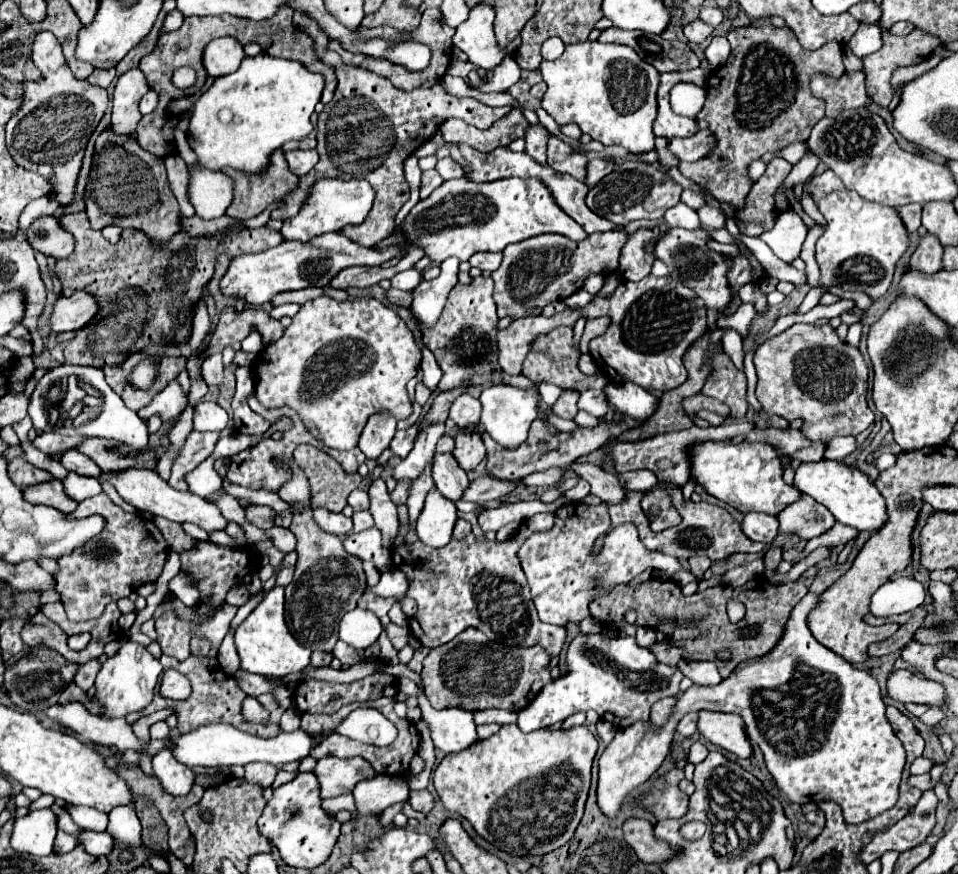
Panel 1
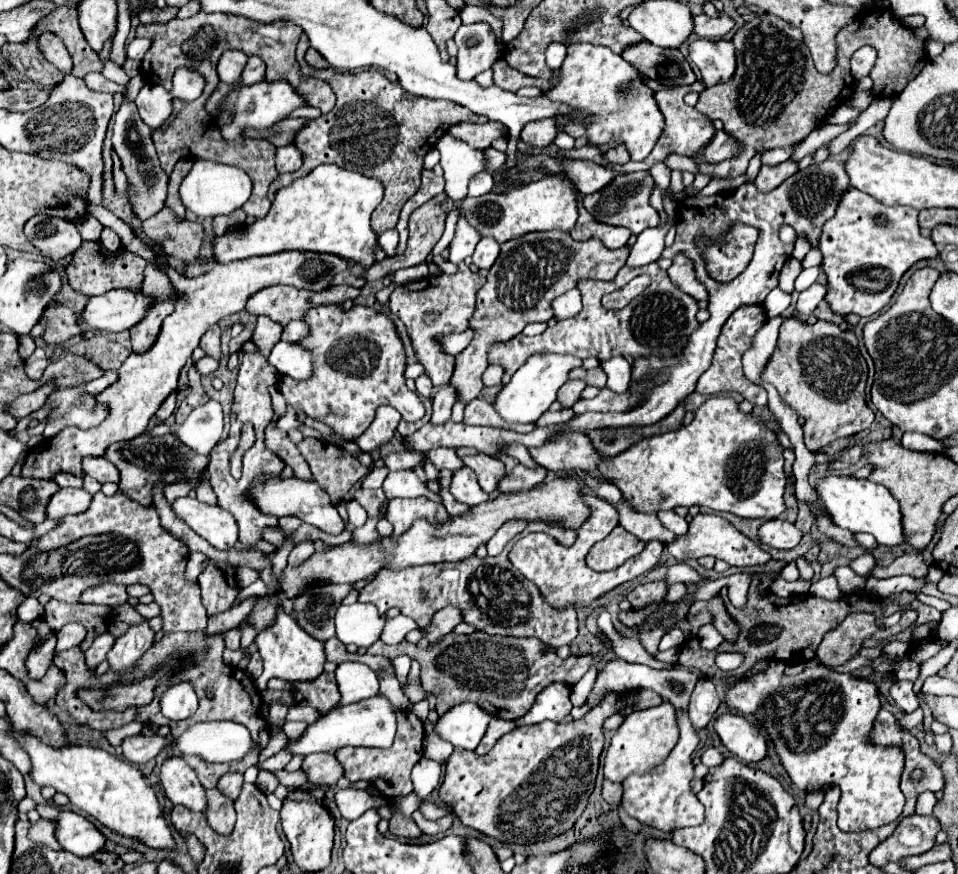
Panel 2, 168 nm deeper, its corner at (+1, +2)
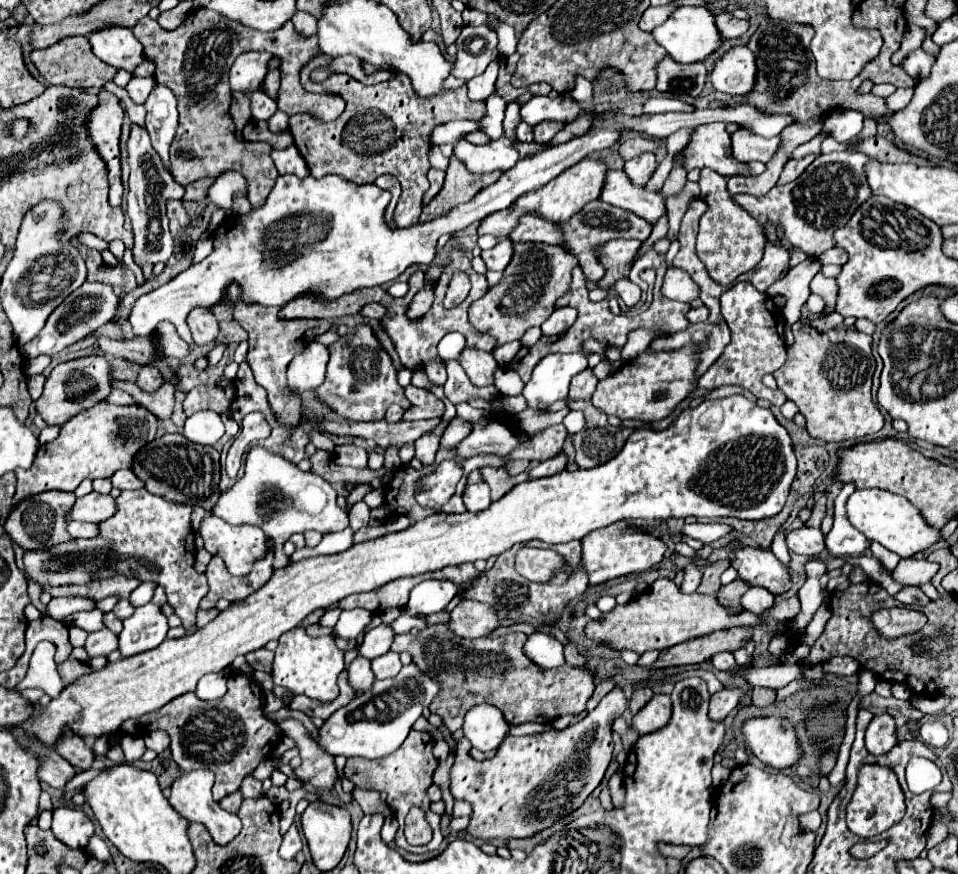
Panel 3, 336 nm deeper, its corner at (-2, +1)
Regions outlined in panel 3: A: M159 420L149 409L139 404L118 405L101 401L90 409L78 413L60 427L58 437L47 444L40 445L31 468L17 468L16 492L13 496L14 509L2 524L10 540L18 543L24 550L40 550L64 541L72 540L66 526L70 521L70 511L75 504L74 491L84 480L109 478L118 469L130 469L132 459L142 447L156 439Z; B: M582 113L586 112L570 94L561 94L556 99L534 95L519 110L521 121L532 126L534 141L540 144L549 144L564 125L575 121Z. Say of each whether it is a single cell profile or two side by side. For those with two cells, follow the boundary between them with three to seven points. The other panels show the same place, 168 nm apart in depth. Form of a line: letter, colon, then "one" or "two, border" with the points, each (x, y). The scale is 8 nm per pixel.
A: two, border (73, 492), (60, 491), (58, 489), (37, 492), (34, 495), (21, 499), (14, 506)
B: two, border (566, 123), (558, 120), (543, 120), (532, 126)

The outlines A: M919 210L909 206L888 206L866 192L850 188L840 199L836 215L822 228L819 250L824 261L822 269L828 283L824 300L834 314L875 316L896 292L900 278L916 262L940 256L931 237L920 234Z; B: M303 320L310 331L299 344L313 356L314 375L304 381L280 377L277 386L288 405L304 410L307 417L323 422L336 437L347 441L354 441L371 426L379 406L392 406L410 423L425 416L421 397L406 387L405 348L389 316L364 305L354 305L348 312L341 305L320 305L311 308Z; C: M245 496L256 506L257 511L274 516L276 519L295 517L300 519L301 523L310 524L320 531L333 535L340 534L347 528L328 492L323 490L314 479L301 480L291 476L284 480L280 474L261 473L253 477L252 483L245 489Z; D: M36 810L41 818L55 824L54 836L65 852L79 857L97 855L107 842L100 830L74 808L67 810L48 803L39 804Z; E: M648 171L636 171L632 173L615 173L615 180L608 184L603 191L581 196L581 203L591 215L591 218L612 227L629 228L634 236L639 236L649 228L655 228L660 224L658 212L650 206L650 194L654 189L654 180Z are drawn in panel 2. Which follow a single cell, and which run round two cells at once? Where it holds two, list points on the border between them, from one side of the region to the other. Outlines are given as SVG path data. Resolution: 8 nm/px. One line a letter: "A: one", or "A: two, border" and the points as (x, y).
A: one
B: one
C: one
D: one
E: one

